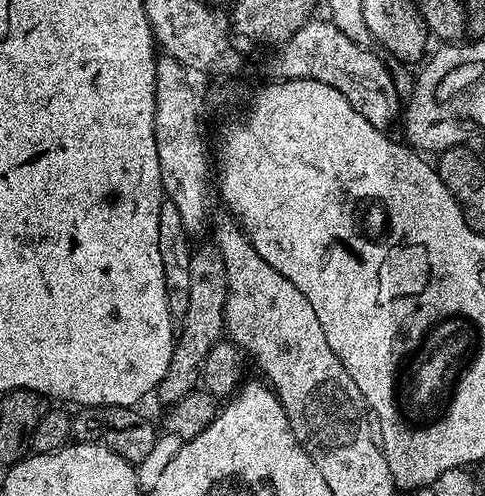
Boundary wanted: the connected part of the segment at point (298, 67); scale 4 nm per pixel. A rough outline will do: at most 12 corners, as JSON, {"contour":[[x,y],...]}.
{"contour":[[329,20],[294,35],[286,74],[340,92],[373,126],[400,118],[374,50]]}

